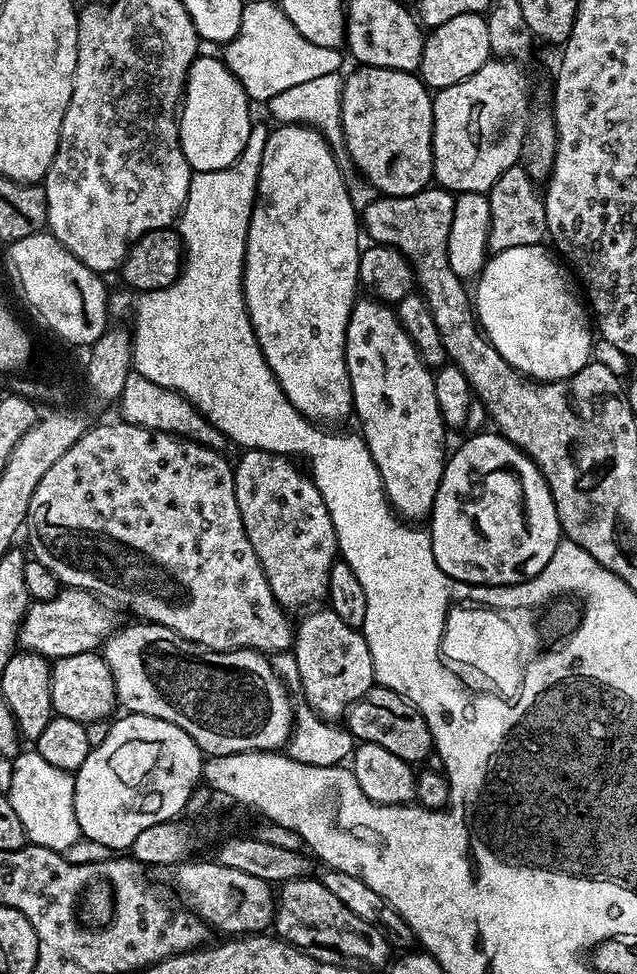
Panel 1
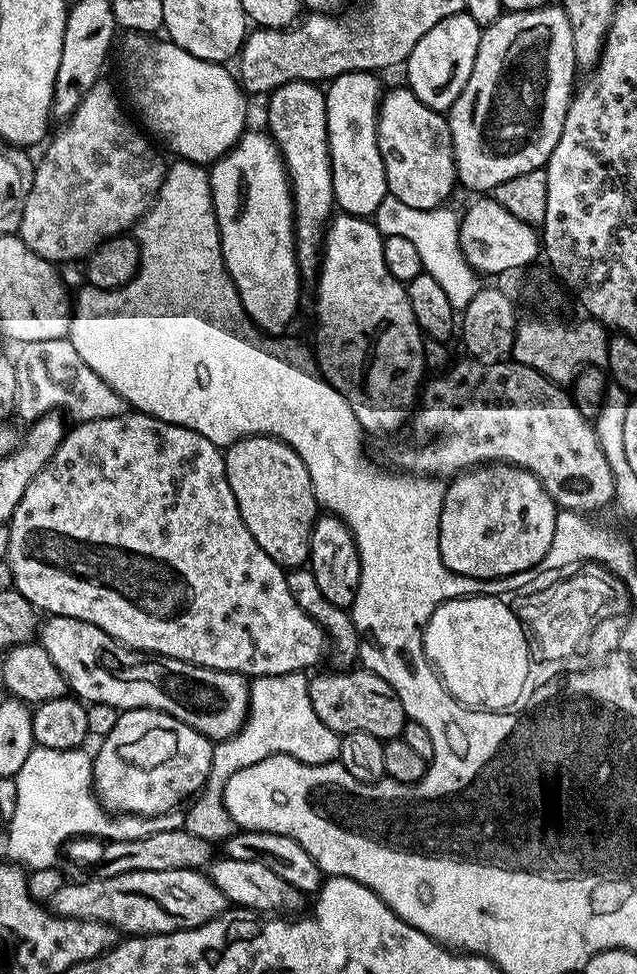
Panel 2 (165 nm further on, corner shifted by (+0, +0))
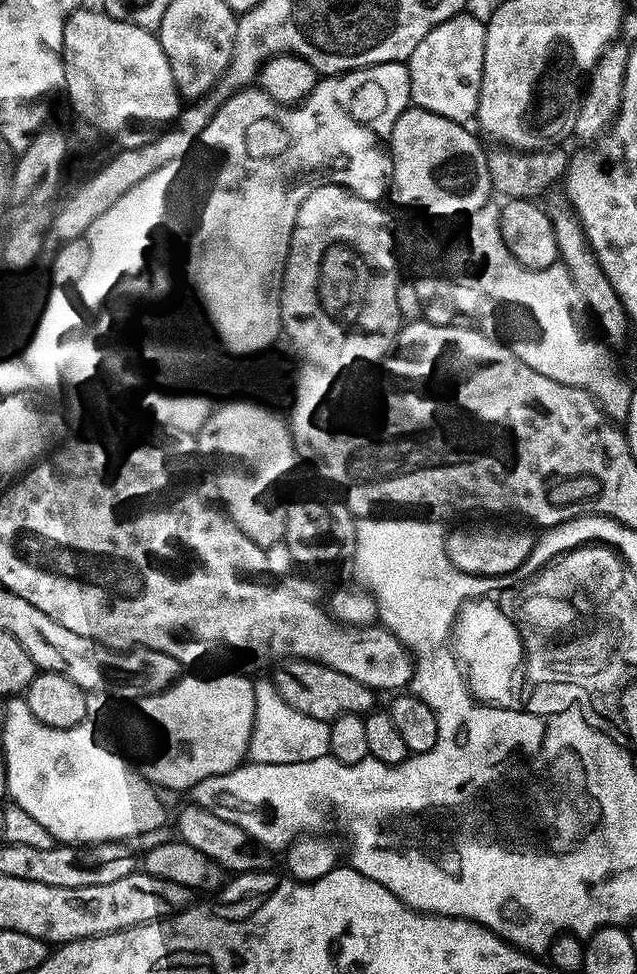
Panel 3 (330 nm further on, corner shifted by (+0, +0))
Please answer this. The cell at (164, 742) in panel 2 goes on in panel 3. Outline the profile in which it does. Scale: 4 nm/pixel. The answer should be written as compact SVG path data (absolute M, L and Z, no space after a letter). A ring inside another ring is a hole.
M212 672L209 676L181 675L168 688L149 696L141 696L136 708L136 725L132 736L140 747L140 756L144 759L142 775L157 789L188 788L195 789L198 782L206 778L221 776L233 772L245 763L248 755L248 743L254 726L254 690L253 681L239 676L236 672Z

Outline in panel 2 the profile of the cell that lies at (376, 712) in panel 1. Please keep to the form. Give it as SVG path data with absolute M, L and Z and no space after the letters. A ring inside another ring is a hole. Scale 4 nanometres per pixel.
M357 670L327 671L321 676L313 675L309 679L308 689L310 690L310 706L314 706L314 714L318 714L318 718L322 718L322 722L326 722L326 726L330 726L330 730L334 730L338 734L361 732L383 741L395 740L401 735L406 721L404 707L402 702L398 702L390 682L386 682L378 674L367 670L359 670L360 672L356 672Z

